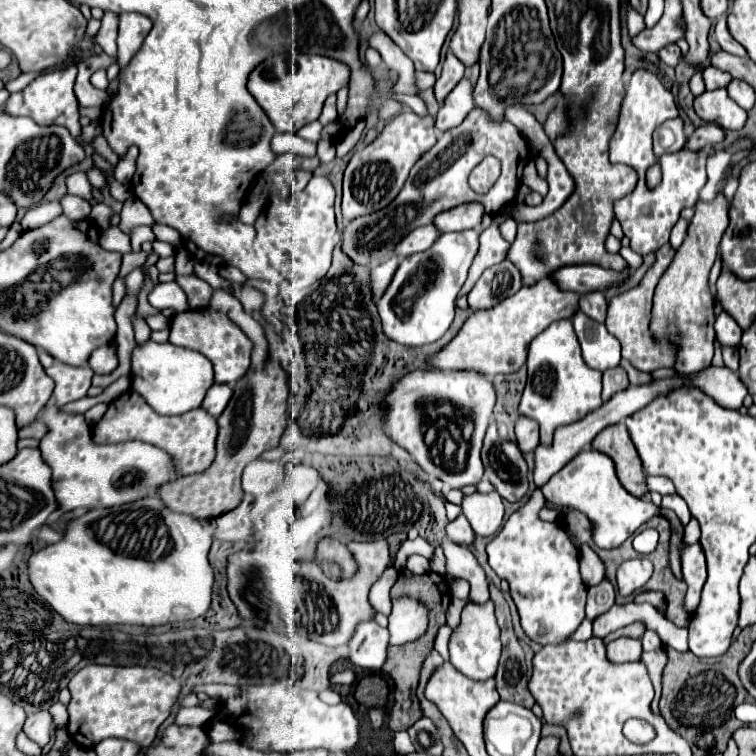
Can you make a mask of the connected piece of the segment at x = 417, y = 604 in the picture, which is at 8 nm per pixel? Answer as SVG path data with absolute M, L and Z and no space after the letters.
M400 597L392 599L392 611L388 615L390 645L404 645L416 641L426 633L428 609L417 599Z

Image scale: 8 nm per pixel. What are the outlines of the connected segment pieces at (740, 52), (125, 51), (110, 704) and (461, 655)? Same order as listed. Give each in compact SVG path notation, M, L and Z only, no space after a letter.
M714 27L714 33L716 33L716 41L720 43L720 47L728 53L734 53L738 57L746 57L746 51L744 47L740 47L740 43L736 43L726 31L718 31L718 27Z
M122 13L118 27L118 63L124 69L142 47L144 37L150 33L152 21L140 13Z
M86 665L80 669L68 683L70 689L70 703L68 703L68 735L74 745L80 745L84 749L92 749L104 739L128 739L138 743L140 747L152 745L156 739L158 727L166 721L170 715L172 707L178 701L180 695L180 683L172 679L172 675L164 675L164 671L156 671L154 667L140 667L140 665L130 665L130 667L114 667L114 665Z
M468 603L462 609L462 619L458 623L456 629L452 629L450 641L448 641L448 653L450 653L450 663L464 673L470 679L490 679L492 675L496 675L498 669L498 661L500 661L500 629L496 625L496 617L494 617L494 603Z

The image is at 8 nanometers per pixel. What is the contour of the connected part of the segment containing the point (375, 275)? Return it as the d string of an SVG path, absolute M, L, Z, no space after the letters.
M392 257L386 263L382 263L382 265L372 269L372 291L374 291L376 299L380 299L380 295L384 293L388 283L392 281L392 275L394 275L396 267L398 267L398 259Z

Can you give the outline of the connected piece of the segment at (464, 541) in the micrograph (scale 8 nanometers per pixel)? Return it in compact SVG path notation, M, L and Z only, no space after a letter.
M458 515L454 521L450 521L446 525L446 535L454 543L460 543L460 545L472 545L472 541L474 541L474 531L464 515Z

